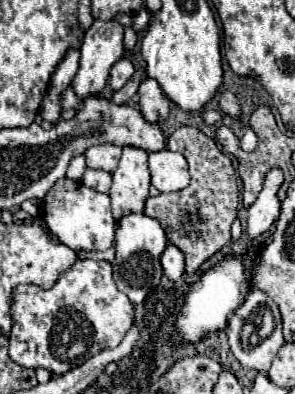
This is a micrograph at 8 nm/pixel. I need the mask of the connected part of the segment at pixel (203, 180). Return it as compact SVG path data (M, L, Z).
M180 126L174 130L166 148L180 152L188 160L190 184L184 190L148 198L144 214L162 224L168 244L174 244L184 254L186 274L194 274L210 256L230 244L230 226L238 214L236 170L230 156L226 156L210 136L192 126Z

